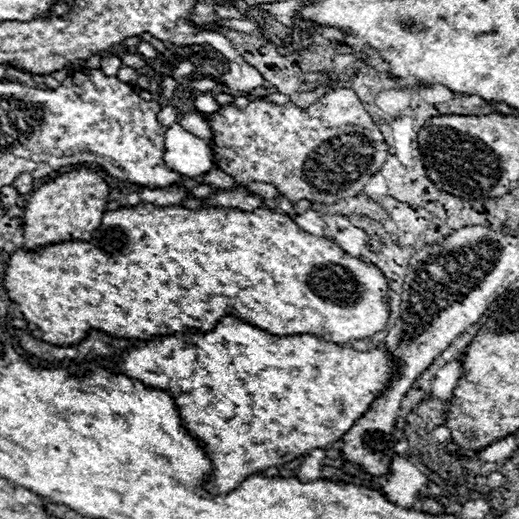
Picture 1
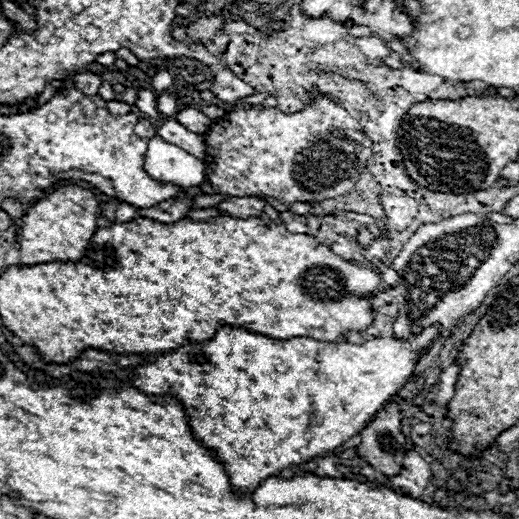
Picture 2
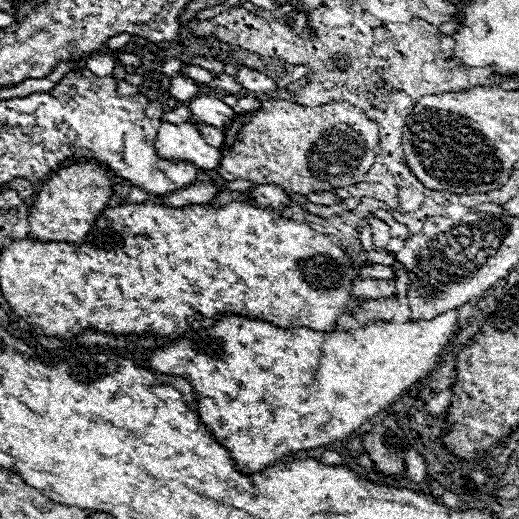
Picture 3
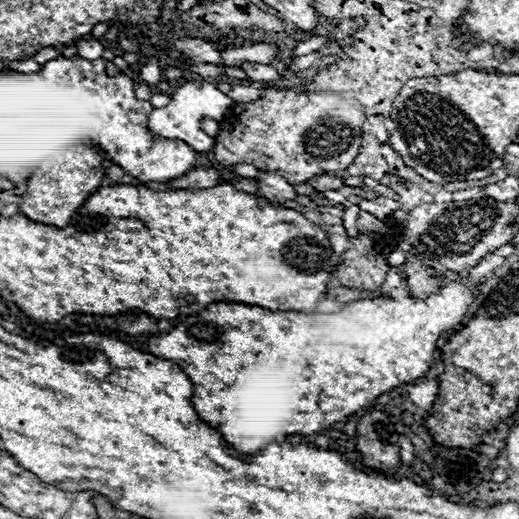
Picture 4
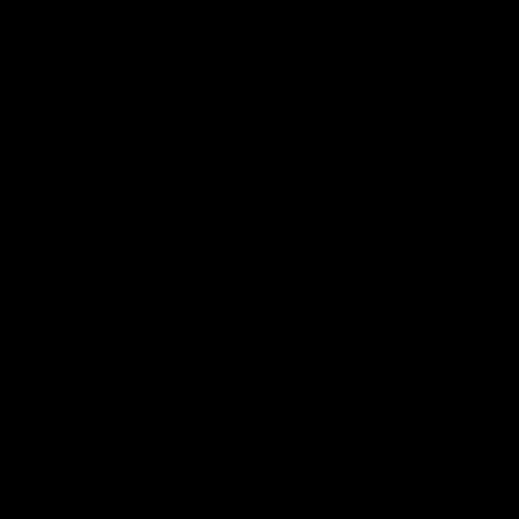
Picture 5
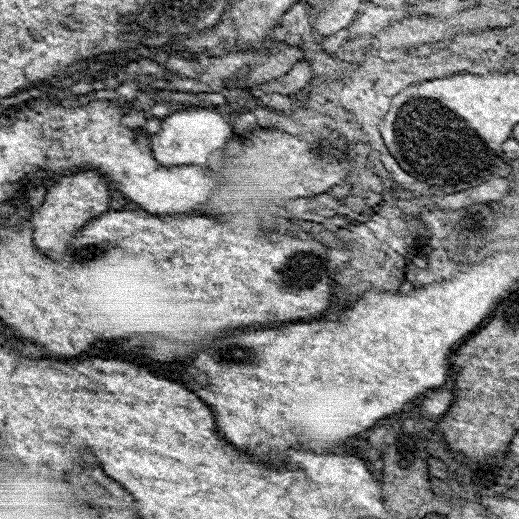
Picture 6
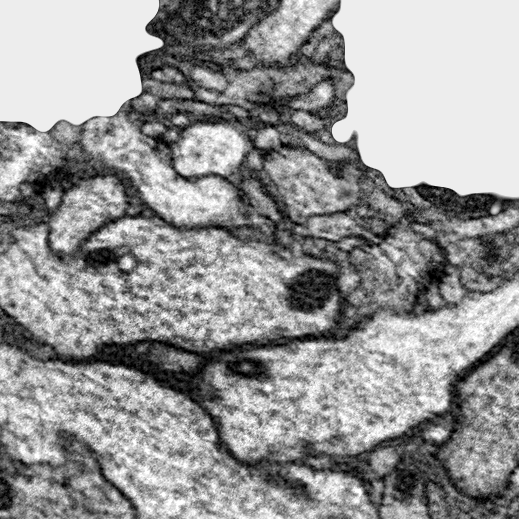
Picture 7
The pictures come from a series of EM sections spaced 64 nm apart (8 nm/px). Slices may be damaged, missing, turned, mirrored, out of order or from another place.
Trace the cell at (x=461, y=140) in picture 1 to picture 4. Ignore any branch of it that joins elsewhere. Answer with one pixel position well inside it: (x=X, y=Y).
(x=451, y=129)

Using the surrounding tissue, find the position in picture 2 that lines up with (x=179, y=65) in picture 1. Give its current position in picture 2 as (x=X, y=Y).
(x=158, y=79)

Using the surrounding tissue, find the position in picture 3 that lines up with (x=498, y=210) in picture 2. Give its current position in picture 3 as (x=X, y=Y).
(x=508, y=207)

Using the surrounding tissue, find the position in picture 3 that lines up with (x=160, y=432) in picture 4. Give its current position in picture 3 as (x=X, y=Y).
(x=170, y=448)

